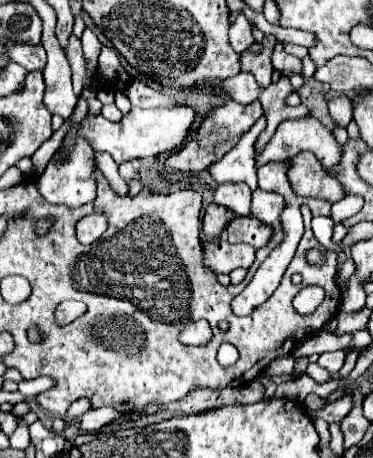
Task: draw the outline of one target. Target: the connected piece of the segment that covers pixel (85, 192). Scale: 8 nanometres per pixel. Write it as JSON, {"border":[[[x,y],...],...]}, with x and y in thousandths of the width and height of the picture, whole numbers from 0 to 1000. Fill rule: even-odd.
{"border":[[[214,207],[209,225],[204,225],[204,238],[188,251],[188,282],[177,286],[161,325],[145,334],[145,343],[123,360],[123,373],[102,391],[107,421],[118,426],[118,434],[129,443],[155,443],[155,448],[182,448],[182,452],[214,452],[214,448],[247,439],[252,426],[257,426],[257,391],[252,391],[257,352],[252,352],[252,330],[247,330],[236,303],[225,303],[225,299],[214,299],[204,290],[204,286],[214,286],[214,273],[220,273],[220,264],[231,255],[236,255],[236,225]]]}

